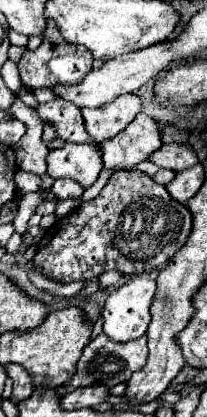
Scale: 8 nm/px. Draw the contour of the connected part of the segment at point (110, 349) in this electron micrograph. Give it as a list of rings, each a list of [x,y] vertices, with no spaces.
[[[104,332],[98,334],[82,352],[80,360],[78,360],[78,372],[74,374],[74,378],[64,386],[66,390],[76,390],[82,386],[116,386],[120,382],[126,382],[134,372],[138,372],[148,360],[148,346],[146,346],[146,336],[140,336],[136,340],[118,344],[112,342]]]

